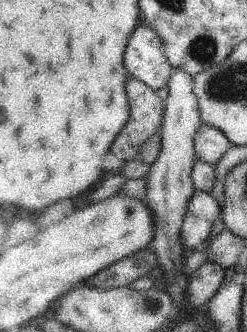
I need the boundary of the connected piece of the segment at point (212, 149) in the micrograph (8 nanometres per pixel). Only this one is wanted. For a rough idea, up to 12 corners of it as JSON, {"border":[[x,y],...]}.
{"border":[[201,123],[196,158],[215,166],[231,144],[217,127]]}

